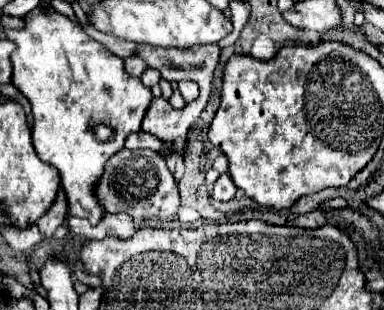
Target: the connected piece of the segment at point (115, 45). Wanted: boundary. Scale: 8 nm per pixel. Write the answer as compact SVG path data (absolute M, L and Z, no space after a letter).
M84 26L84 30L98 42L102 42L106 48L110 48L116 56L120 58L130 58L136 54L136 48L138 44L136 42L128 42L128 40L122 40L122 38L116 38L116 36L110 36L110 34L104 34L104 32L98 32L94 28L88 28Z

